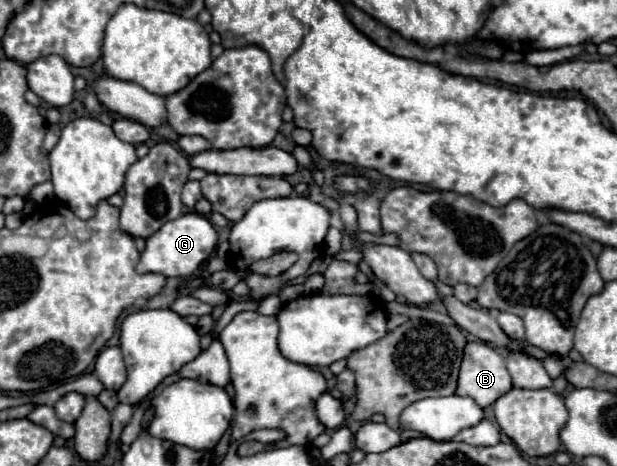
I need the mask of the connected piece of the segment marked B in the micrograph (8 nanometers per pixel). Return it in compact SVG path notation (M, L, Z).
M467 342L459 372L457 394L473 398L481 408L491 406L511 390L505 358L483 342Z

